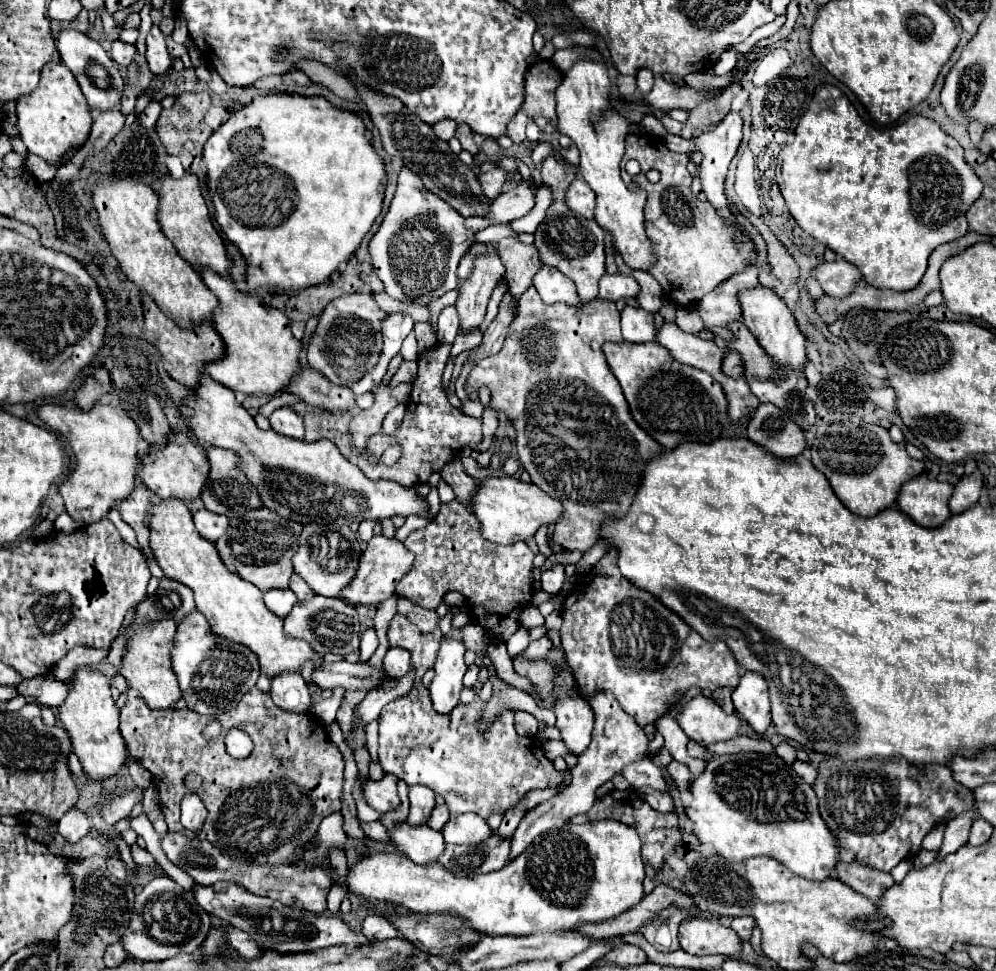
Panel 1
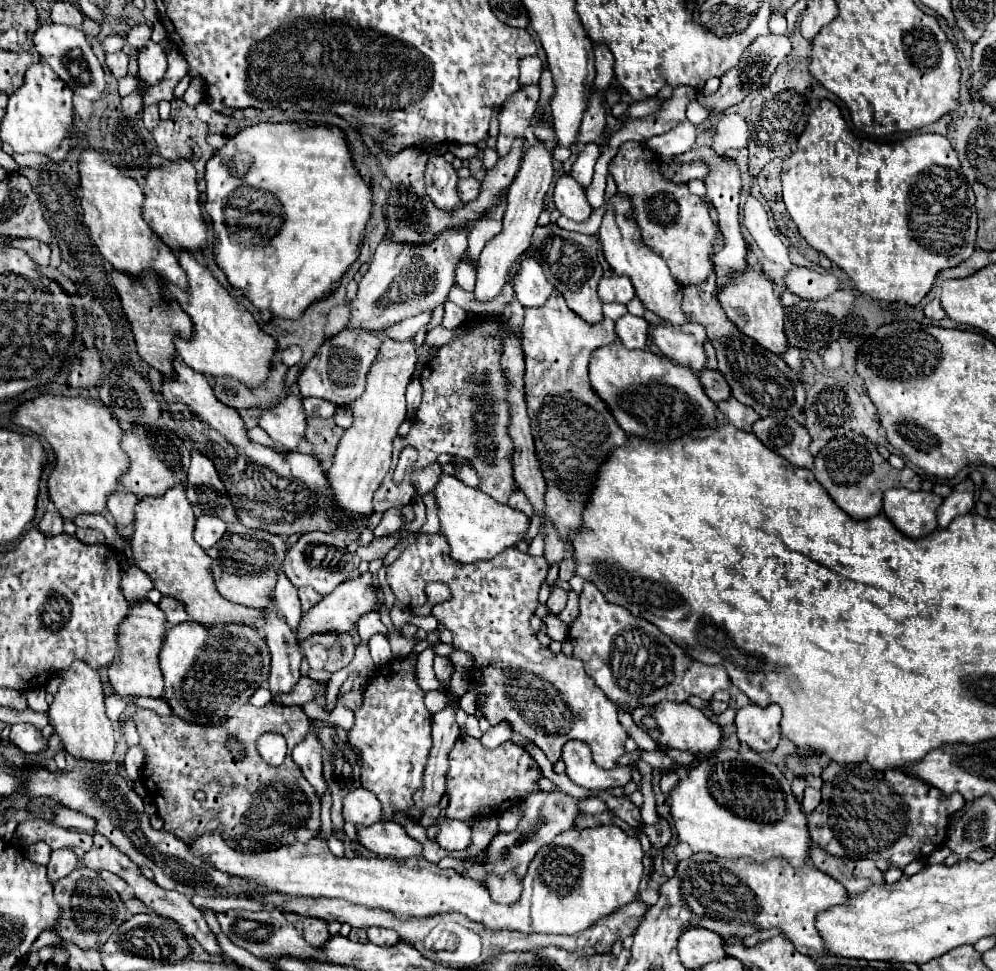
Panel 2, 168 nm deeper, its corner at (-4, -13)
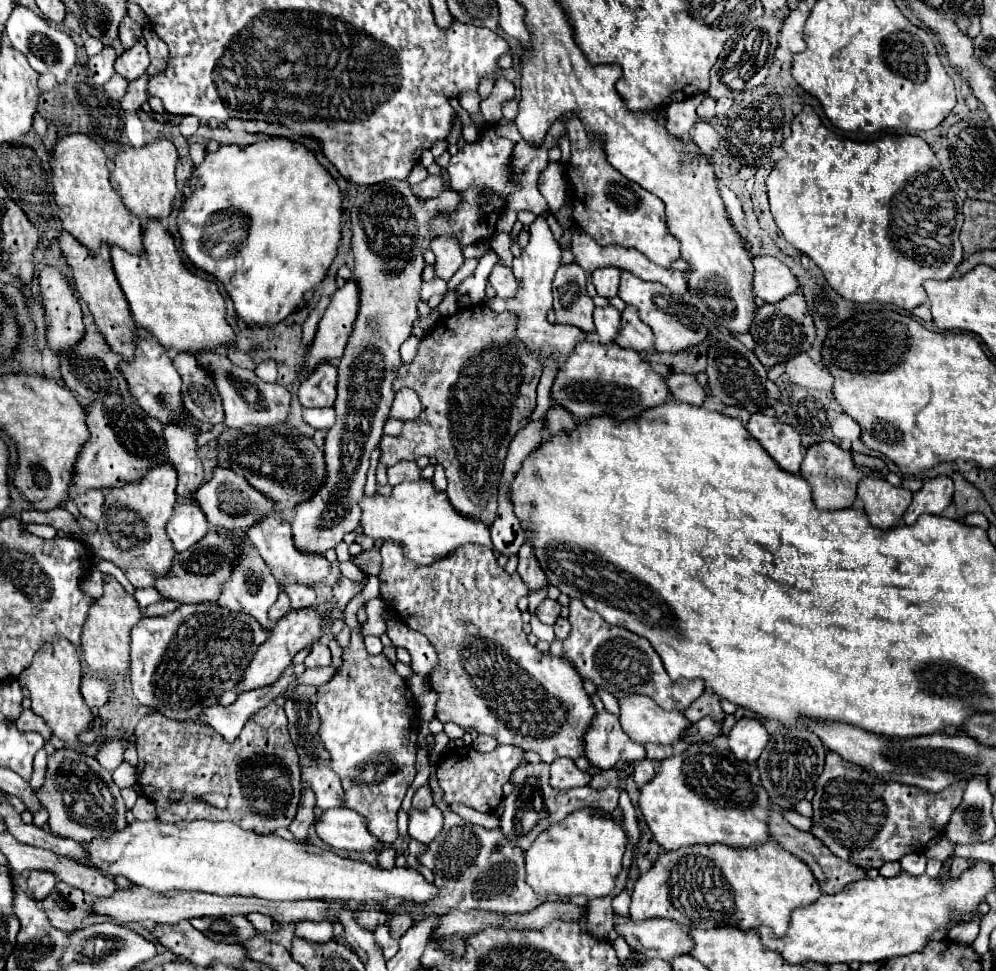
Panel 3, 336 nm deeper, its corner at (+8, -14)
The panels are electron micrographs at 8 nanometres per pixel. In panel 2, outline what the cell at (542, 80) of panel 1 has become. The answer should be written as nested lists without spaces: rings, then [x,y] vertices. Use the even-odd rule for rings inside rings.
[[[527,85],[521,87],[521,91],[517,91],[517,95],[513,95],[505,103],[503,111],[499,113],[501,131],[497,139],[497,153],[501,157],[505,157],[511,151],[513,141],[525,139],[525,129],[533,121],[533,109],[537,101],[539,101],[539,85]]]

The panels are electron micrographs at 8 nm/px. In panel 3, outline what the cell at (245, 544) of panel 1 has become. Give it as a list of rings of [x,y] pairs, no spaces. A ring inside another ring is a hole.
[[[209,530],[193,548],[189,548],[185,552],[177,552],[169,576],[163,576],[161,580],[157,580],[157,584],[153,584],[153,588],[163,598],[179,600],[183,604],[197,604],[197,602],[205,602],[205,600],[217,600],[221,586],[229,580],[233,564],[237,562],[237,550],[233,548],[233,544],[237,540],[239,538],[233,538],[233,534],[223,536],[223,534],[217,534],[217,532]]]

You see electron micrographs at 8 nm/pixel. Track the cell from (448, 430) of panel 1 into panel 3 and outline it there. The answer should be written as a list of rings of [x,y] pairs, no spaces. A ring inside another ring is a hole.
[[[477,304],[443,318],[445,320],[439,320],[431,334],[421,338],[415,358],[409,364],[401,364],[397,372],[397,384],[393,384],[393,390],[415,390],[423,410],[419,418],[403,422],[399,436],[381,438],[379,462],[389,468],[401,460],[415,460],[419,456],[437,458],[449,478],[447,494],[453,508],[465,516],[471,516],[471,520],[491,526],[497,518],[499,478],[509,442],[529,422],[529,416],[535,410],[535,390],[541,378],[541,362],[537,362],[525,344],[517,340],[517,316],[513,312],[495,314],[487,306]]]

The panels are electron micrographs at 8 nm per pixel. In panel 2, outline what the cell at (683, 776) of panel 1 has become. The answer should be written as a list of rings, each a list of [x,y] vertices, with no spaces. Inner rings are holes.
[[[665,771],[663,777],[661,777],[661,791],[663,791],[665,795],[669,795],[669,791],[673,791],[673,787],[677,785],[677,779],[679,779],[677,773],[673,773],[673,771]]]

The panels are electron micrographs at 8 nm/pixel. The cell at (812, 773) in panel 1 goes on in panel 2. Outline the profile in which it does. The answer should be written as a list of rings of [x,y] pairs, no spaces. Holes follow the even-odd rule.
[[[807,787],[805,793],[803,793],[803,811],[805,813],[811,813],[821,801],[821,791],[813,789],[813,787]]]

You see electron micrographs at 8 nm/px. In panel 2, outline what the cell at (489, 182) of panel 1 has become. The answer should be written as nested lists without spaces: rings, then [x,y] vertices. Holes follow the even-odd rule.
[[[475,177],[459,179],[459,193],[461,193],[461,199],[465,199],[465,203],[477,199],[479,191],[481,191],[481,181],[477,181]]]

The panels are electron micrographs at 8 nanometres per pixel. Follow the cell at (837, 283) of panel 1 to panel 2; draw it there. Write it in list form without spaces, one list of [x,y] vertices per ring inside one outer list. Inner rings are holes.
[[[803,267],[789,271],[785,283],[791,293],[799,295],[801,299],[811,299],[811,301],[827,299],[829,295],[833,295],[833,291],[841,289],[839,277],[831,273],[817,273],[817,271],[803,269]]]

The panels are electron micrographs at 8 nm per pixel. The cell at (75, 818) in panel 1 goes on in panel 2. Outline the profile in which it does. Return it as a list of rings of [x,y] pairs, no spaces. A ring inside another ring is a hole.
[[[71,847],[55,849],[55,851],[51,853],[51,861],[49,861],[49,865],[47,865],[51,883],[55,883],[57,879],[69,875],[75,867],[77,867],[77,855],[75,855],[75,851],[73,851]]]

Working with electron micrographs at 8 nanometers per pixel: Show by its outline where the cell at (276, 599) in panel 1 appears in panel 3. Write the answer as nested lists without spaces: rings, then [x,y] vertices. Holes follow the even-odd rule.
[[[281,592],[281,594],[279,594],[279,598],[277,598],[277,602],[273,604],[273,608],[269,608],[269,620],[273,620],[273,622],[281,620],[281,616],[287,616],[287,614],[289,614],[289,610],[291,610],[289,596],[287,596],[285,592]]]

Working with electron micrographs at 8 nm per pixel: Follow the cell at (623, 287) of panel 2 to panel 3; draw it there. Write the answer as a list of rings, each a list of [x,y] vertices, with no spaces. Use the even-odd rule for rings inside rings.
[[[599,268],[597,272],[593,272],[591,280],[593,280],[595,288],[597,288],[597,294],[605,296],[605,298],[617,296],[619,276],[621,276],[619,268]]]

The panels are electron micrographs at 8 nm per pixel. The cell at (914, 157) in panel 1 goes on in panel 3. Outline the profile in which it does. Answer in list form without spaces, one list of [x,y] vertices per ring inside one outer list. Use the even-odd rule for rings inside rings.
[[[801,110],[795,120],[791,122],[791,136],[783,142],[785,158],[775,162],[773,172],[767,178],[767,194],[769,194],[769,204],[771,204],[771,214],[783,234],[783,238],[793,244],[799,252],[809,256],[823,272],[827,284],[839,292],[843,298],[851,302],[885,302],[885,304],[895,304],[903,310],[913,310],[919,304],[927,300],[925,290],[921,288],[921,282],[927,278],[937,278],[937,280],[949,280],[961,260],[965,258],[965,252],[959,242],[959,232],[963,224],[963,200],[959,198],[959,188],[955,184],[955,176],[949,170],[943,170],[941,162],[935,158],[933,150],[927,146],[925,140],[919,136],[885,136],[883,140],[877,142],[853,142],[847,138],[841,138],[837,132],[829,130],[827,126],[821,124],[819,116],[815,112],[805,112]]]

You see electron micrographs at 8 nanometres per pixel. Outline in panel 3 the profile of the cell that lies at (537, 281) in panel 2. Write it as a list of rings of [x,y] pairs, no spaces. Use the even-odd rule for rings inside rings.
[[[495,264],[495,268],[489,274],[489,284],[495,288],[499,298],[513,298],[517,292],[517,280],[511,268],[503,264]]]

